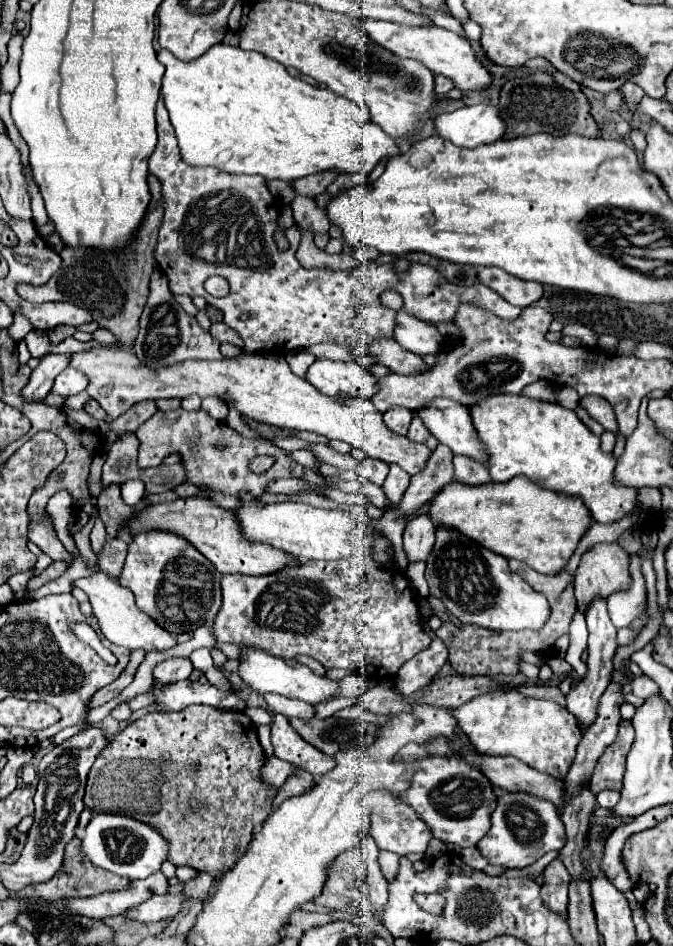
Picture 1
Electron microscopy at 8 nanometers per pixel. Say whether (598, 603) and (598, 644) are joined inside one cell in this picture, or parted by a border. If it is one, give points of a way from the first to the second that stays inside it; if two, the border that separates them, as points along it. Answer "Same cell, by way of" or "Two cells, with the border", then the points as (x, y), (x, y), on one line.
Same cell, by way of (602, 622)

